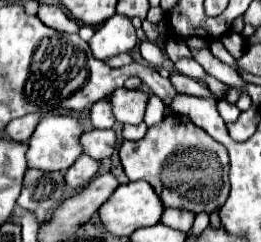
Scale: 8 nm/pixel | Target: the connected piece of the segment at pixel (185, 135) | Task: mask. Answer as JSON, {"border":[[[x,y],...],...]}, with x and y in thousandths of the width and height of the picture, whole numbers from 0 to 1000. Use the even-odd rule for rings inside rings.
{"border":[[[655,467],[571,525],[533,583],[471,583],[456,649],[494,748],[556,740],[617,814],[625,855],[678,855],[732,880],[839,864],[877,814],[877,640],[870,616],[762,533],[716,475]]]}

